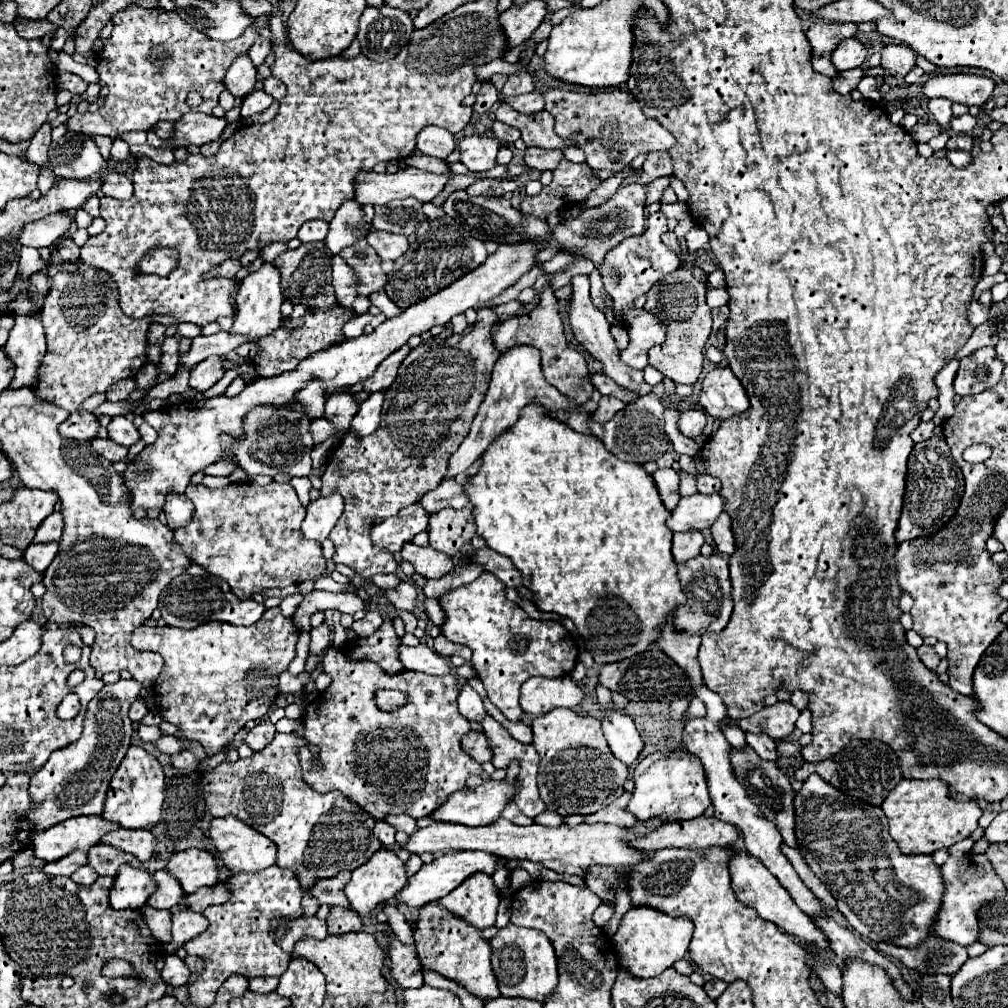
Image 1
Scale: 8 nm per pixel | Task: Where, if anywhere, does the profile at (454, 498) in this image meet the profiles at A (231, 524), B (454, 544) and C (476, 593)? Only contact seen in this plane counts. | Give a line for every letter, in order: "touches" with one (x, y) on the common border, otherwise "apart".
A: apart
B: touches (450, 507)
C: apart

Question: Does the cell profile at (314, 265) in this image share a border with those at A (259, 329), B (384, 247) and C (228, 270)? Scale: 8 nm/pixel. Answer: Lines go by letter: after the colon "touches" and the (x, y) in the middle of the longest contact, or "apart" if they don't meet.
A: touches (281, 279)
B: apart
C: apart

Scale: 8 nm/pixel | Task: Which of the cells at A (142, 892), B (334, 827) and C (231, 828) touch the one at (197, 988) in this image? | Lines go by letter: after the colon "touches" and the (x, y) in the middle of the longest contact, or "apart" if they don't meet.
A: apart
B: touches (293, 873)
C: touches (254, 871)

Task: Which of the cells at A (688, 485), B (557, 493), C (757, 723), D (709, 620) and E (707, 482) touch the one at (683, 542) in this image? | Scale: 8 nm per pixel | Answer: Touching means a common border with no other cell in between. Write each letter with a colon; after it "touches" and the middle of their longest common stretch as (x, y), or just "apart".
A: apart
B: touches (671, 550)
C: apart
D: touches (688, 559)
E: apart

